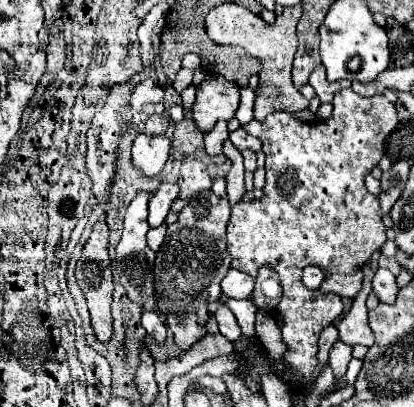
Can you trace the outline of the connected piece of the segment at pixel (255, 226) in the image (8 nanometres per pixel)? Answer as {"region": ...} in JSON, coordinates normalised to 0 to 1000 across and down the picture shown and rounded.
{"region":[[[824,219],[804,243],[804,283],[775,302],[732,302],[688,273],[655,278],[640,297],[606,297],[587,317],[630,342],[635,376],[645,386],[640,420],[645,450],[635,459],[640,479],[616,494],[568,499],[558,514],[558,538],[548,548],[548,617],[558,627],[558,656],[621,676],[621,661],[640,646],[679,676],[684,735],[669,769],[688,779],[679,799],[684,843],[698,853],[688,867],[688,892],[713,907],[703,926],[708,946],[737,946],[746,931],[771,926],[780,897],[766,887],[766,838],[775,813],[800,799],[829,764],[829,744],[809,720],[751,715],[732,700],[732,661],[742,651],[766,651],[790,671],[853,671],[862,666],[901,617],[915,617],[935,592],[935,558],[920,543],[915,489],[901,484],[882,459],[882,435],[915,405],[930,381],[930,342],[959,312],[959,273],[944,248],[925,233],[872,238],[853,219]]]}

